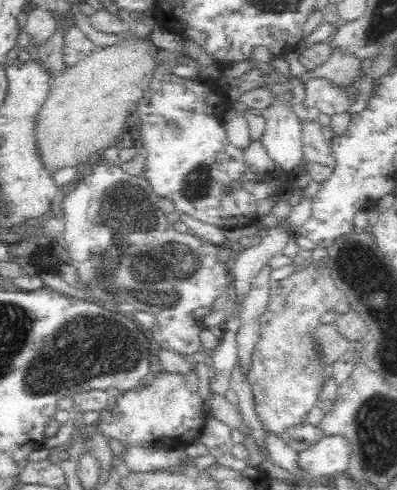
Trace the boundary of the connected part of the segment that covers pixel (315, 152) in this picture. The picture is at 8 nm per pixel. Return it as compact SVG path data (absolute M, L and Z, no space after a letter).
M317 121L302 123L303 151L305 152L302 163L315 162L335 171L337 160L333 155L333 150L323 138L321 129L322 126Z

